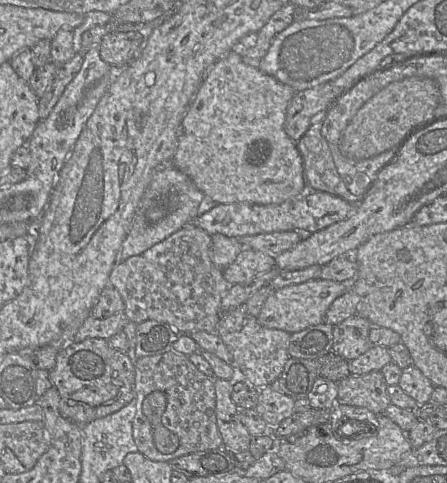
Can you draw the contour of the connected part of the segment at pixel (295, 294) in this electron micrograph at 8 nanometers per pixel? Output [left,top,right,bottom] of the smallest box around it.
[258,279,349,334]

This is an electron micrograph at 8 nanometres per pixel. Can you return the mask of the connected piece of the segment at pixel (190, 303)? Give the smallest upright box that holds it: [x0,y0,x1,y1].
[109,224,229,334]

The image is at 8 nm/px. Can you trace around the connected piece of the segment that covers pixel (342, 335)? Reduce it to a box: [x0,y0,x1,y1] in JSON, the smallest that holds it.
[332,315,374,361]

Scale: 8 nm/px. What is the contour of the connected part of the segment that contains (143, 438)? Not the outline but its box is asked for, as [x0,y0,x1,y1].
[133,350,223,461]

